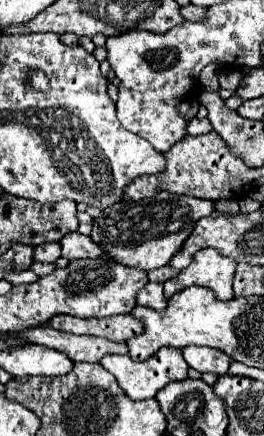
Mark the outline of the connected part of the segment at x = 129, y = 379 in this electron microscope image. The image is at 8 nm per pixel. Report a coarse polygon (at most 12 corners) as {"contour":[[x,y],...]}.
{"contour":[[160,348],[136,362],[106,354],[100,364],[132,400],[154,398],[188,378],[182,350]]}

